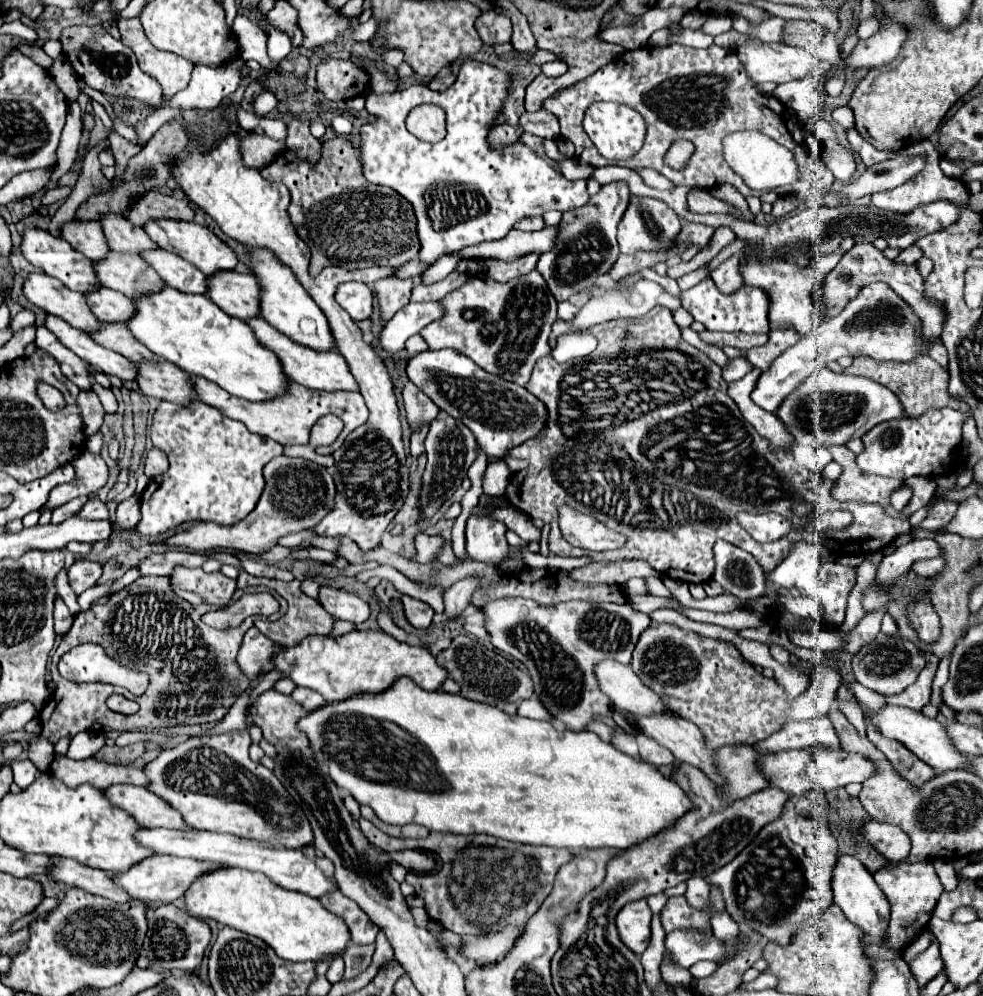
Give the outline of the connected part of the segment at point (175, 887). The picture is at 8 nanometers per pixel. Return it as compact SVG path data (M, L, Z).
M153 855L143 859L141 863L133 865L127 873L117 873L115 875L115 883L119 883L119 887L123 887L131 897L143 901L143 903L175 903L179 899L183 899L187 887L191 887L191 883L195 883L195 879L199 879L199 875L211 873L219 867L227 867L227 865L219 865L219 863L207 863L207 861L197 861L197 859L183 859L183 857L173 857L173 855Z

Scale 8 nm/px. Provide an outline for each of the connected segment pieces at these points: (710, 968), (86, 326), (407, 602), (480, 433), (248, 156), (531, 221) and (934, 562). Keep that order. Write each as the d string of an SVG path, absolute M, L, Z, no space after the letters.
M699 961L699 963L695 963L689 971L691 971L691 975L695 977L695 979L699 979L699 977L709 977L709 975L713 975L715 973L715 963L711 963L711 961Z
M31 273L25 279L23 293L35 307L41 307L49 315L63 319L71 327L83 333L99 331L101 321L91 313L85 295L63 287L59 279L51 279L45 273Z
M403 595L401 601L403 601L405 617L407 617L407 621L409 621L415 629L427 629L427 627L431 625L431 619L433 619L435 611L433 611L427 603L417 601L417 599L409 597L409 595Z
M453 349L423 351L409 359L409 379L451 417L463 421L475 435L489 459L503 459L511 447L539 437L547 423L547 407L525 387L483 371Z
M251 131L251 135L243 135L243 163L247 167L255 167L261 171L285 149L285 141L275 141L269 135L259 135Z
M527 217L527 219L521 219L519 223L515 223L513 229L521 229L521 231L539 231L539 229L543 229L543 219L541 219L541 217Z
M943 557L941 559L923 559L923 561L917 561L917 563L913 563L911 569L917 575L921 575L921 577L931 577L931 575L935 575L935 573L939 573L943 569Z

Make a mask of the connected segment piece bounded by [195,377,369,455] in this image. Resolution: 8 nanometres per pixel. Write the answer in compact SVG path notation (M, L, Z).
M195 377L195 391L197 391L199 401L219 409L223 415L227 415L231 419L241 421L251 433L257 433L257 435L267 437L267 439L273 439L273 441L277 441L281 445L307 445L311 427L317 423L317 419L321 419L323 415L329 415L329 413L337 415L345 423L345 429L341 431L341 435L337 437L337 441L333 445L315 447L315 453L319 453L319 455L331 455L333 451L337 451L343 445L345 437L351 431L355 431L359 425L363 425L367 421L367 415L369 415L361 393L313 391L313 389L301 387L299 383L291 383L291 391L287 395L283 395L279 399L265 401L265 403L253 403L253 401L247 401L247 399L233 397L227 391L223 391L219 385L215 385L215 383L207 381L207 379L201 379L201 377Z

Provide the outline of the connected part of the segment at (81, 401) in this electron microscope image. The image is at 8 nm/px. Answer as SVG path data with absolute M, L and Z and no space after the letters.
M81 391L77 395L77 407L79 407L79 415L83 419L83 433L89 439L103 425L103 417L105 417L103 405L101 405L99 397L93 391L89 391L89 393Z

